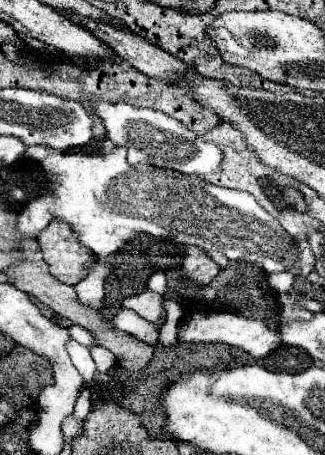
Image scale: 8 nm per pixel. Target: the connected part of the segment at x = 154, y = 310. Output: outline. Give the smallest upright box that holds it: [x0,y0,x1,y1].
[123,291,163,327]

